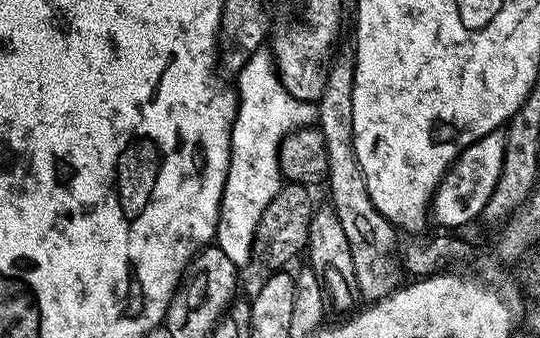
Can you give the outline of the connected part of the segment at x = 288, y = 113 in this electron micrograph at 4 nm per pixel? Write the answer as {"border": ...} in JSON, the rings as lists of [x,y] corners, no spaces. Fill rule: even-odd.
{"border":[[[266,48],[256,50],[242,69],[236,72],[237,109],[230,140],[230,164],[220,201],[220,215],[215,245],[238,268],[253,261],[252,242],[256,239],[258,220],[266,204],[274,200],[282,185],[280,145],[290,131],[313,125],[318,118],[315,103],[290,96],[276,73],[275,59]]]}

